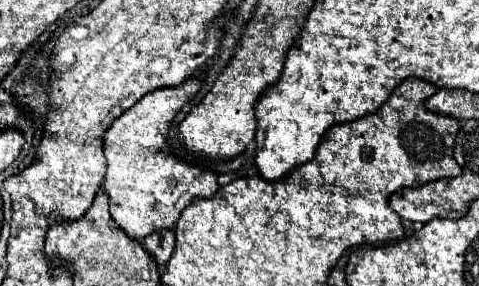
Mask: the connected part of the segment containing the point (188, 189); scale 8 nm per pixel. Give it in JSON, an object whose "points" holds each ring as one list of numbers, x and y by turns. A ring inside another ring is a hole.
{"points":[[196,75,176,89,164,87,160,91,148,93,144,95,144,99,140,99,140,103,114,119,104,133,102,151,108,169,102,187,108,193,110,215,114,223,130,239,144,239,156,231,172,229,180,213,194,199,210,199,218,191,216,175,212,171,204,171,196,165,178,163,172,153,166,155,164,151,152,151,152,147,166,147,170,121,184,107,184,103,200,91,200,85,202,77]]}

